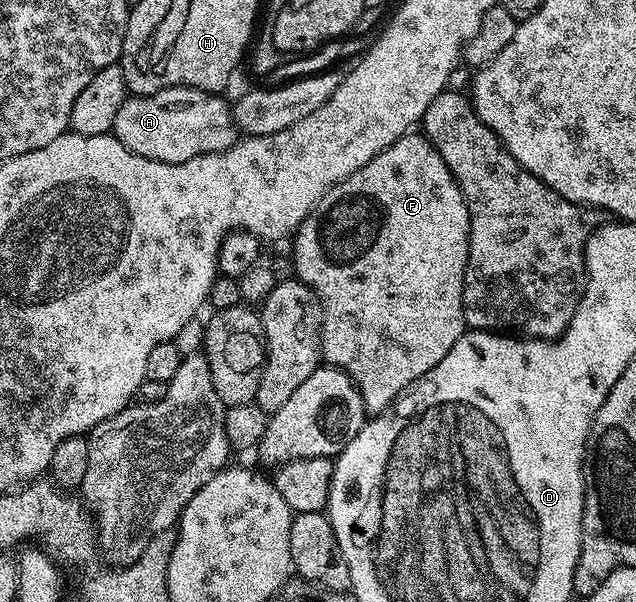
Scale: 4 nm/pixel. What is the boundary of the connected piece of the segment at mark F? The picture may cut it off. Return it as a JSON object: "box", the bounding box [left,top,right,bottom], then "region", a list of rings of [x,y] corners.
{"box":[292,130,470,414],"region":[[[413,130],[408,135],[398,138],[392,146],[382,150],[366,166],[354,170],[344,180],[326,190],[322,198],[312,207],[310,214],[300,223],[300,227],[294,233],[292,244],[292,268],[295,279],[301,280],[307,288],[316,293],[319,311],[322,313],[320,321],[320,355],[325,365],[340,368],[354,381],[357,390],[362,394],[362,402],[367,411],[379,414],[388,411],[396,403],[398,397],[407,392],[418,380],[424,379],[446,354],[450,354],[450,346],[458,342],[458,338],[464,335],[466,325],[464,323],[464,271],[468,261],[468,239],[470,238],[470,214],[464,201],[462,190],[454,178],[454,174],[442,162],[442,154],[434,150],[434,146],[428,141],[427,136]]]}

